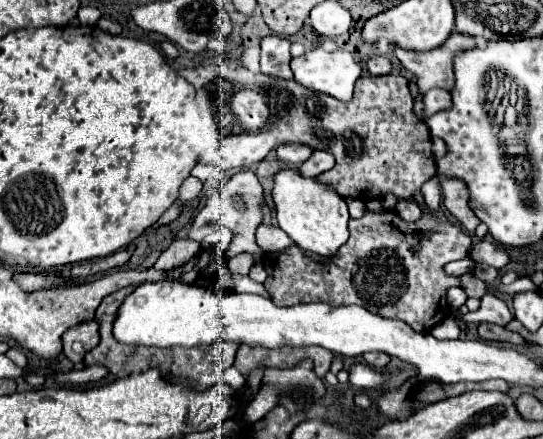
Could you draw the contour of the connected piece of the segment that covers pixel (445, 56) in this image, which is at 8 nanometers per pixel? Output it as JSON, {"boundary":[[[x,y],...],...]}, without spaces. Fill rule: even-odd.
{"boundary":[[[453,31],[449,39],[431,51],[407,51],[401,47],[393,47],[395,57],[401,61],[405,69],[417,75],[419,93],[427,93],[431,87],[451,89],[455,83],[453,77],[453,55],[461,49],[475,47],[473,37]]]}

